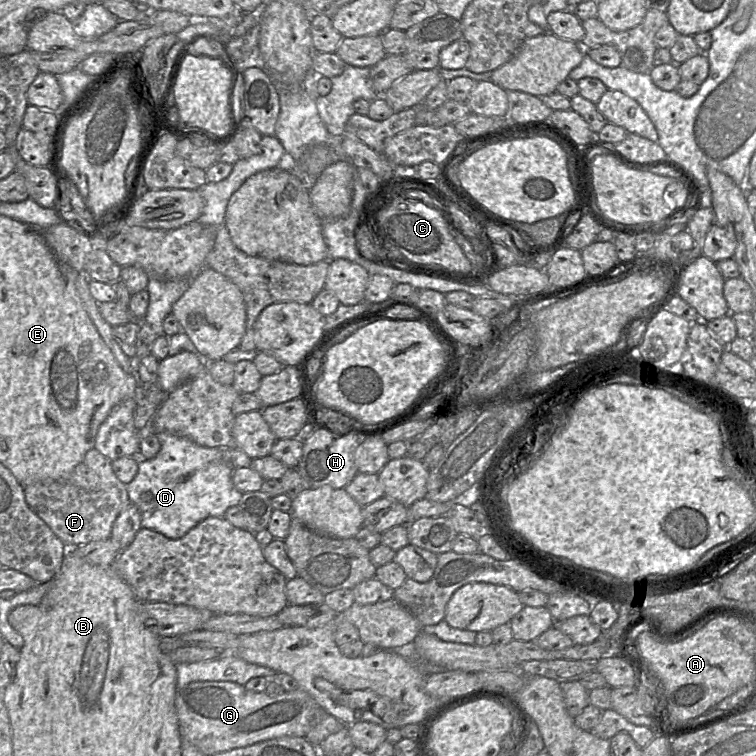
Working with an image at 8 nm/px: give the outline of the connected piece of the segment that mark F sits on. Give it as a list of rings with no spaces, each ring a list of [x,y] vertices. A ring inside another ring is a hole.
[[[93,448],[71,472],[24,487],[27,505],[68,549],[108,539],[117,516],[130,504],[126,485],[114,474],[111,462]]]

